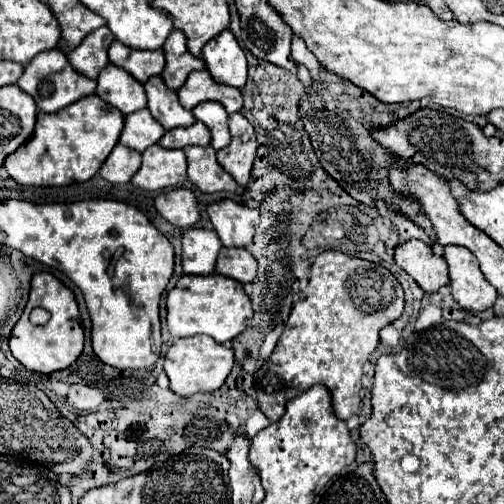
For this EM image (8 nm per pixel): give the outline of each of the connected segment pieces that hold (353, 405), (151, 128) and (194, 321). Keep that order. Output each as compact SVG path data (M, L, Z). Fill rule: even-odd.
M324 251L312 263L312 275L306 289L300 291L298 301L292 305L292 313L284 323L282 337L272 351L272 355L262 363L262 367L254 373L254 383L258 391L258 405L270 421L280 421L284 415L286 403L298 397L302 391L320 383L328 387L332 393L334 413L340 419L350 419L360 411L360 391L362 391L362 367L368 361L370 353L380 343L380 329L400 317L404 309L404 291L402 285L392 277L388 269L382 265L348 257L342 251Z
M140 109L136 113L126 115L124 131L120 135L120 143L134 151L144 151L154 145L164 135L164 127L148 113L148 109Z
M182 275L174 289L168 291L168 331L172 337L192 337L198 333L210 335L218 343L232 341L238 337L252 319L250 297L244 293L242 283L230 277L212 275Z

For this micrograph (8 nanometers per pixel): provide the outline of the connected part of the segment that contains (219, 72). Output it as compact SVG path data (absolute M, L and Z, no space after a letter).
M228 29L204 45L202 59L216 83L238 89L246 85L248 61L238 41Z

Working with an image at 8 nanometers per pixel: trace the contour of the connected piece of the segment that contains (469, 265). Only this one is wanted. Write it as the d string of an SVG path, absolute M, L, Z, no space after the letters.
M458 245L444 247L444 259L450 267L450 289L460 307L468 311L484 311L494 305L496 289L480 273L476 257Z

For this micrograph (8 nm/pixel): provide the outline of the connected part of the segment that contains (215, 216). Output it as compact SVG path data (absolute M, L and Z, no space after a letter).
M232 199L210 203L208 217L224 247L248 247L260 221L256 209L238 205Z

